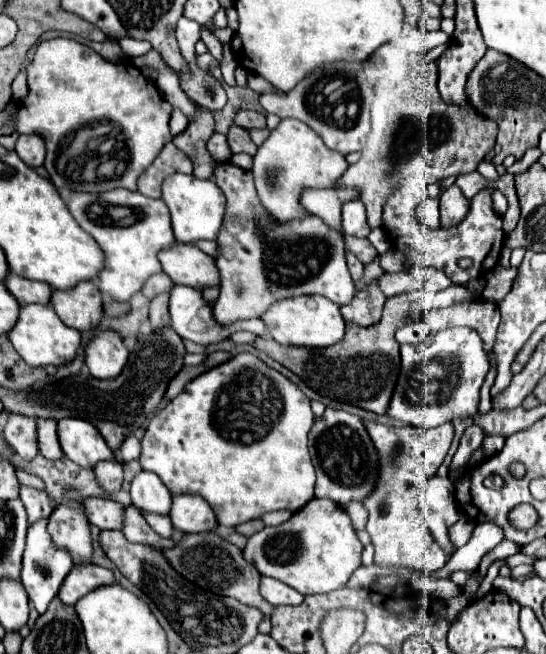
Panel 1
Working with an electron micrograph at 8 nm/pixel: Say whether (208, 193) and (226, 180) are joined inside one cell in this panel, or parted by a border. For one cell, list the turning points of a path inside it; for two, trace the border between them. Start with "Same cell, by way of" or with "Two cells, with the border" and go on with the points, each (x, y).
Two cells, with the border (213, 178), (227, 199), (225, 217), (221, 231), (217, 236), (217, 241)

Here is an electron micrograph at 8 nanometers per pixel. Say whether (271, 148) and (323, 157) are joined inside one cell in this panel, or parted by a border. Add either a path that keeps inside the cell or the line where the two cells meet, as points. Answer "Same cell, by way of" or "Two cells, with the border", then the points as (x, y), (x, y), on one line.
Same cell, by way of (297, 159)

